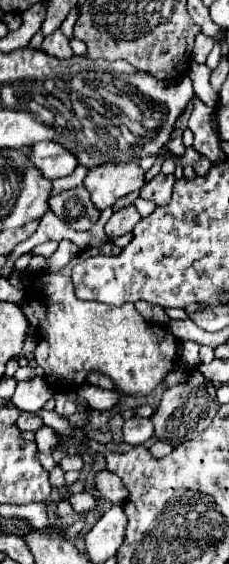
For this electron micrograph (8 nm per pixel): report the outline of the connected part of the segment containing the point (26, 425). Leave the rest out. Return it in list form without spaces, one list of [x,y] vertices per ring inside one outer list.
[[[22,413],[16,421],[16,427],[22,431],[22,433],[28,433],[28,431],[38,431],[42,427],[42,419],[38,415],[30,415],[30,413]]]

